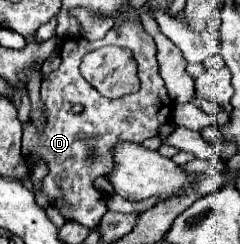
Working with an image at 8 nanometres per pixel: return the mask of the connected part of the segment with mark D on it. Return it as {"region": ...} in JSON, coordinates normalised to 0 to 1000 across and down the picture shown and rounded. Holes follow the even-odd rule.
{"region":[[[517,90],[508,107],[467,115],[425,164],[367,172],[350,156],[300,156],[250,172],[258,270],[183,311],[167,361],[167,426],[192,467],[192,508],[175,533],[117,492],[100,516],[92,639],[117,672],[117,721],[83,738],[100,770],[133,795],[142,770],[142,672],[133,648],[175,656],[200,680],[200,713],[167,738],[167,795],[200,811],[208,836],[250,836],[250,877],[275,902],[325,910],[358,934],[392,934],[433,869],[450,869],[442,803],[392,770],[392,738],[433,721],[467,689],[467,590],[517,582],[592,582],[650,557],[650,525],[708,492],[717,410],[675,336],[658,254],[650,254],[650,180],[642,156],[600,131],[583,90]],[[442,180],[492,180],[550,205],[558,246],[583,262],[583,369],[492,410],[433,402],[392,352],[375,352],[333,303],[333,246],[358,213],[383,213]],[[333,426],[342,459],[300,459],[300,434]]]}

